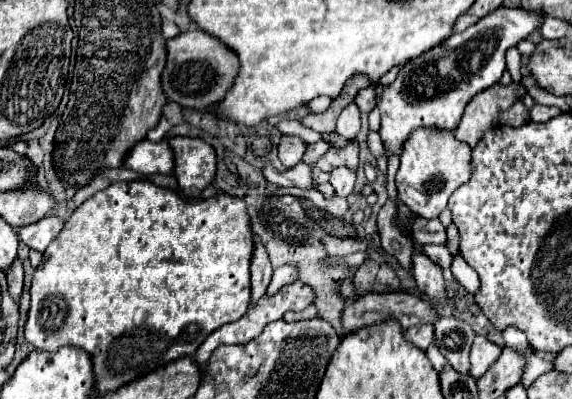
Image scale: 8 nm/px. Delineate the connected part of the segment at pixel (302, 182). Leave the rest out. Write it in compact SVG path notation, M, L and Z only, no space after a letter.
M265 162L263 174L267 176L269 182L279 184L279 186L285 186L285 188L287 186L297 186L297 188L305 188L305 190L317 188L311 182L311 166L307 166L307 164L297 164L295 168L289 168L285 172L277 172L271 162Z

